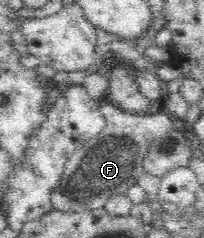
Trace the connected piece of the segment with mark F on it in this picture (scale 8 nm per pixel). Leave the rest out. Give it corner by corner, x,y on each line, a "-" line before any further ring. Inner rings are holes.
103,102
100,111
105,119
105,127
65,161
63,175
51,191
52,211
83,213
103,208
108,199
122,195
128,188
135,186
135,179
138,180
142,175
140,167
152,140
163,137
167,131
183,128
183,125
172,117
153,110
132,114
-
134,168
137,168
138,172
134,173

